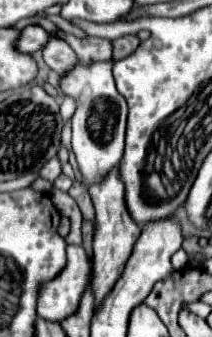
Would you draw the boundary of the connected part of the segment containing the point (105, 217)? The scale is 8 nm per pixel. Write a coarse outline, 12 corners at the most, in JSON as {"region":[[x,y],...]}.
{"region":[[117,168],[89,188],[95,204],[93,296],[99,310],[141,228]]}

